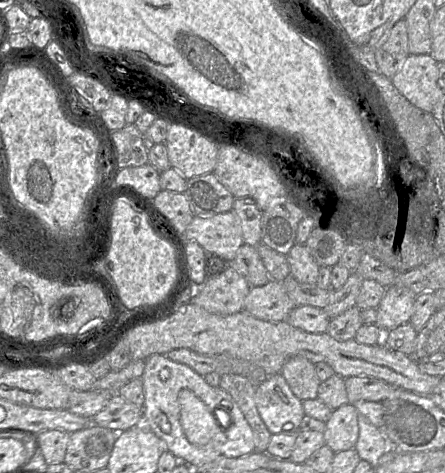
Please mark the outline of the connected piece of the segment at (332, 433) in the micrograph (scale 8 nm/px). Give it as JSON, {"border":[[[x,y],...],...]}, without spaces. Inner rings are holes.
{"border":[[[352,403],[334,409],[326,422],[325,444],[334,452],[355,448],[359,436],[359,413]]]}

